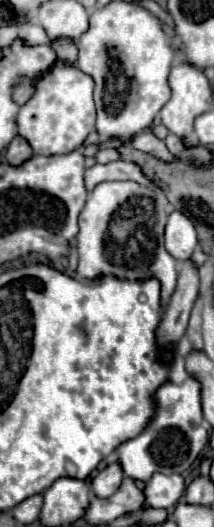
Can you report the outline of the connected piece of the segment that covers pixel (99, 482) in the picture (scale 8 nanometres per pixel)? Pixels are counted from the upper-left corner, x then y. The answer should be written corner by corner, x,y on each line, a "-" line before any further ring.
114,461
92,479
92,491
98,497
110,497
118,491
122,479
124,479
124,469
118,461

